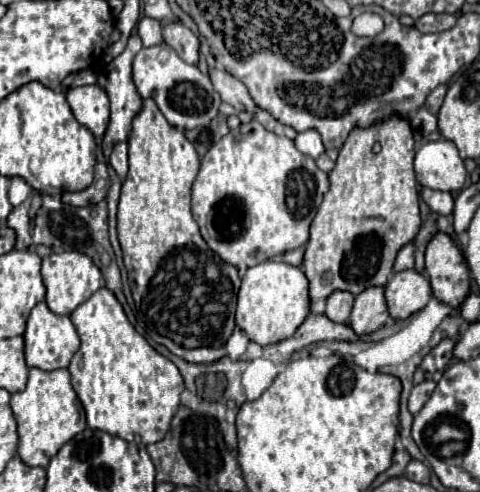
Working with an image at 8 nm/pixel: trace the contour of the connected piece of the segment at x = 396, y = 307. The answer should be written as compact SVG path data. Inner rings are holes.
M415 269L401 271L385 285L385 299L393 319L409 319L429 303L431 285Z

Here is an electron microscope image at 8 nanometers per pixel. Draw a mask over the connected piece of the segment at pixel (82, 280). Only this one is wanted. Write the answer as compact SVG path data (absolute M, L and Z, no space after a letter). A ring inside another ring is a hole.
M65 251L65 253L51 253L43 259L41 267L43 285L47 289L47 305L57 315L71 315L81 303L85 303L99 287L103 287L101 271L93 265L93 261L87 255L81 255L77 251Z

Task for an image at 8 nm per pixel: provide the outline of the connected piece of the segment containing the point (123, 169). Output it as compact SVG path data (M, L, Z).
M125 141L115 145L115 149L113 149L111 157L109 157L109 165L115 169L115 173L119 175L121 181L127 177L129 165L127 165L127 143Z

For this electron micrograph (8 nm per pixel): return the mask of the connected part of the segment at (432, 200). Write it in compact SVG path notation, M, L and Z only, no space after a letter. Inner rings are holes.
M423 189L421 195L423 195L423 201L433 209L433 212L439 213L439 215L451 215L453 213L453 197L451 197L450 192Z

